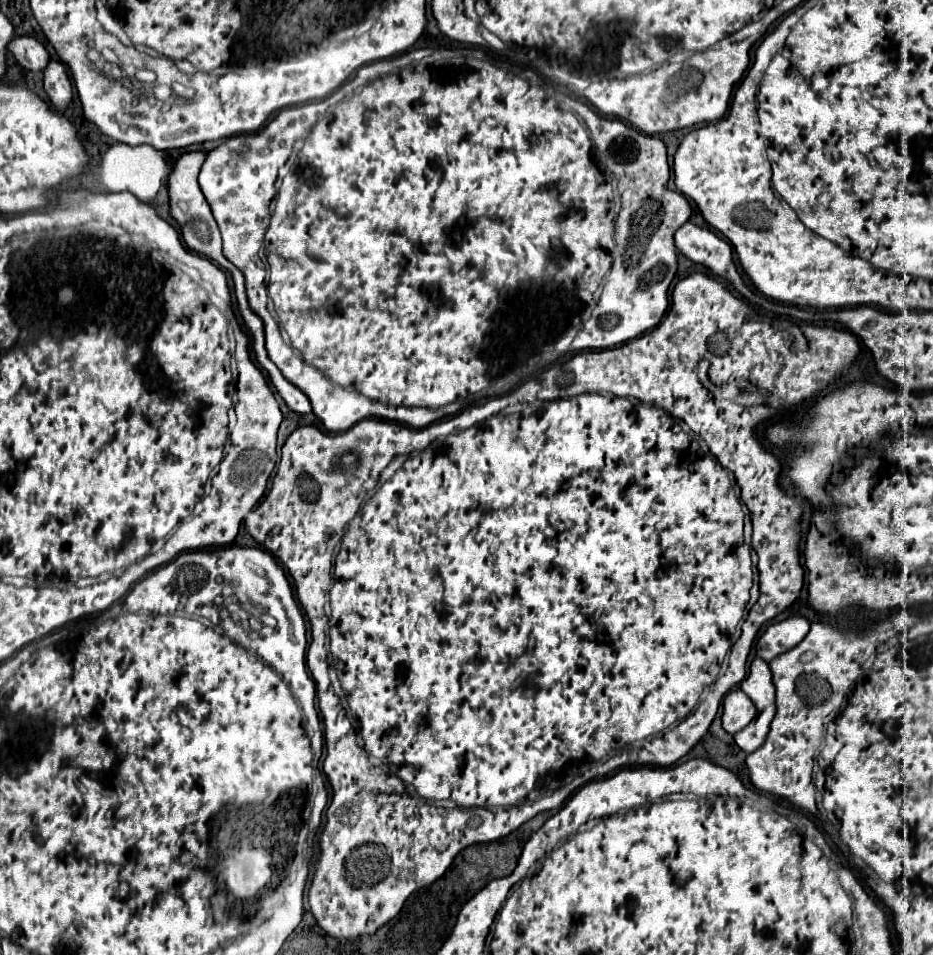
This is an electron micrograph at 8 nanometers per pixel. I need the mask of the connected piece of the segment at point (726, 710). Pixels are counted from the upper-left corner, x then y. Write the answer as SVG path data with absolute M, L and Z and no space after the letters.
M739 689L739 691L729 691L727 697L723 699L723 729L731 735L747 727L753 717L757 715L757 709L753 701Z

